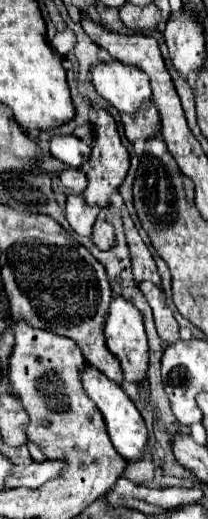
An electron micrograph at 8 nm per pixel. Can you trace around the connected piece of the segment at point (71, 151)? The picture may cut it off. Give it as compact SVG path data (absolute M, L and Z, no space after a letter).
M56 135L50 141L52 157L60 159L70 167L82 167L82 163L88 159L88 149L90 147L74 135Z

